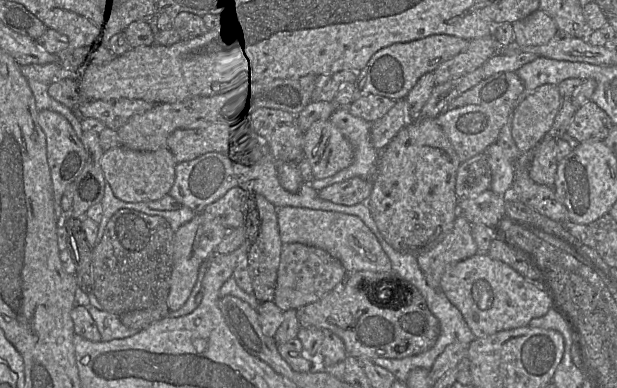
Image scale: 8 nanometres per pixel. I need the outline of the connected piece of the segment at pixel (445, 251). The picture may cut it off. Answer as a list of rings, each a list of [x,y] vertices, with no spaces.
[[[458,212],[450,233],[431,250],[420,254],[417,260],[428,284],[441,290],[441,279],[445,271],[477,253],[472,224]]]

